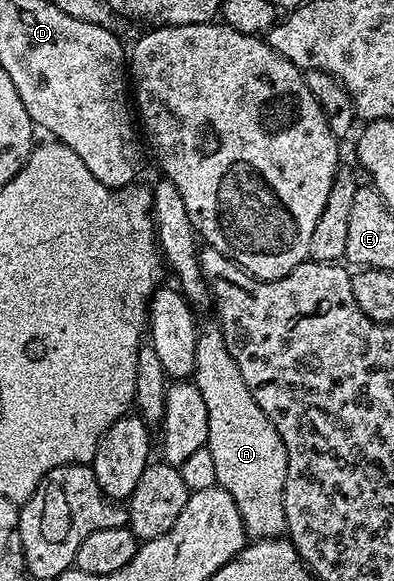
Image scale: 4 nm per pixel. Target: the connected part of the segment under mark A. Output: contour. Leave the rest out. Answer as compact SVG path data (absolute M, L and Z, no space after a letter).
M202 328L195 347L195 384L209 412L207 447L215 459L217 484L226 489L239 507L246 538L268 539L286 532L283 487L287 479L287 451L269 417L247 391L243 375L225 346L220 328Z

